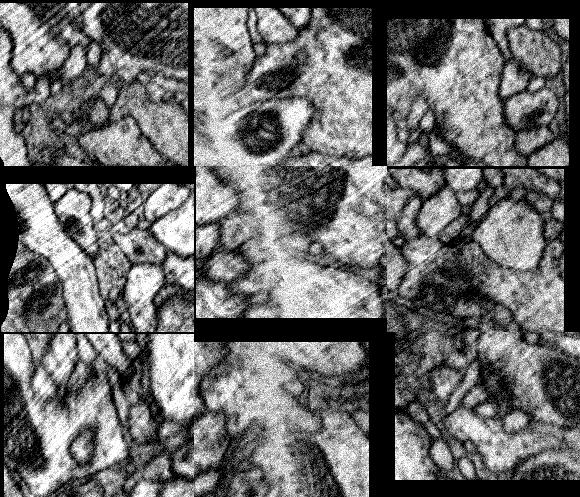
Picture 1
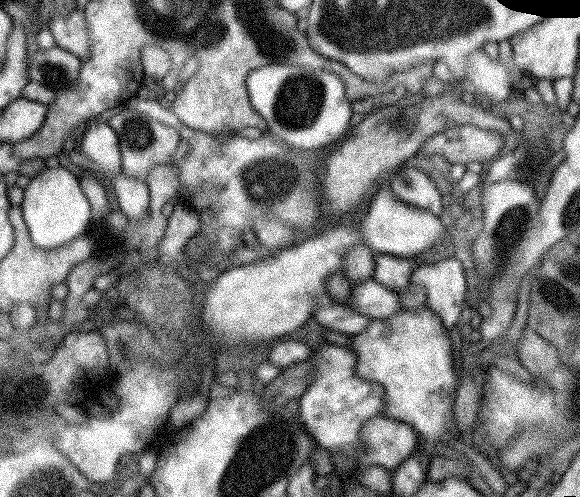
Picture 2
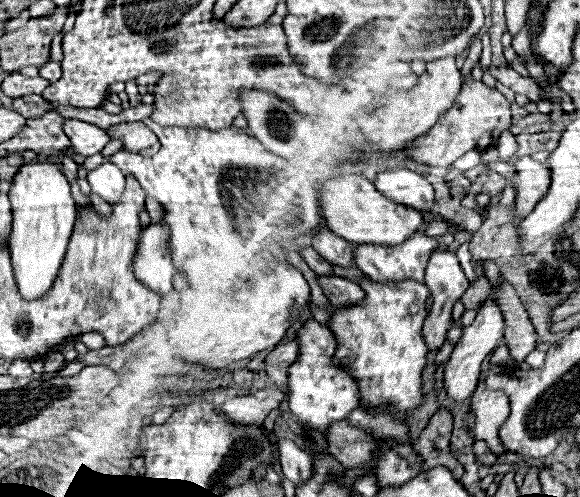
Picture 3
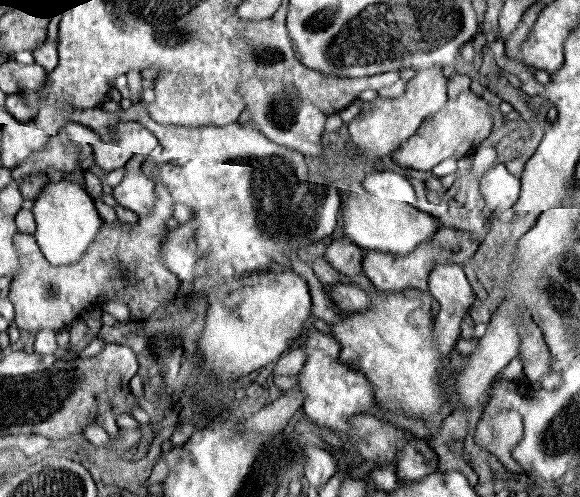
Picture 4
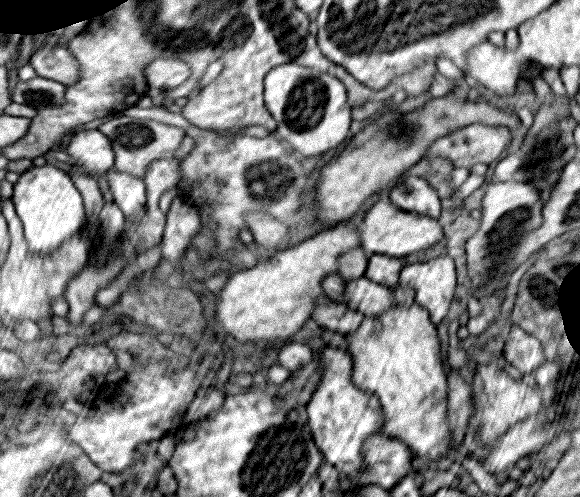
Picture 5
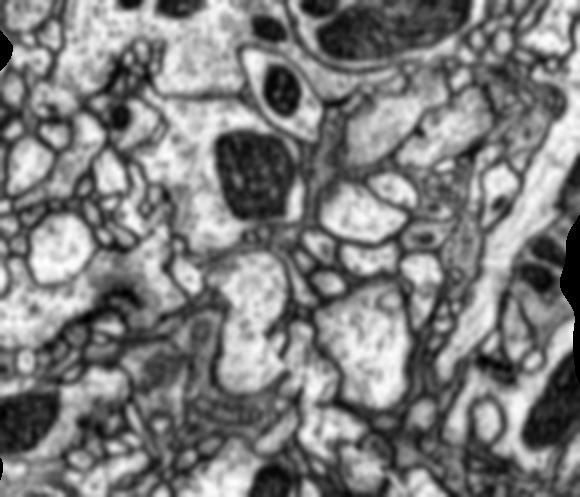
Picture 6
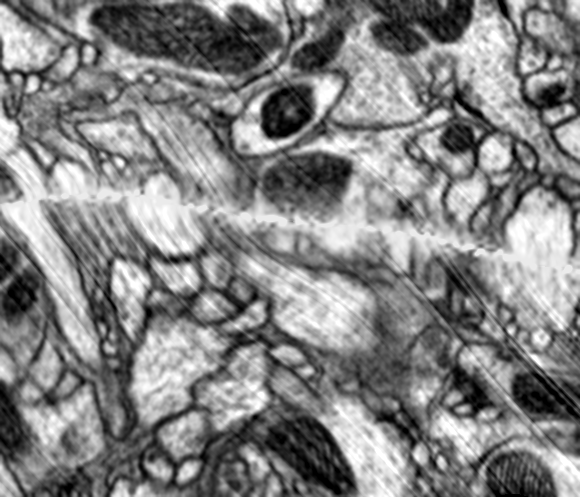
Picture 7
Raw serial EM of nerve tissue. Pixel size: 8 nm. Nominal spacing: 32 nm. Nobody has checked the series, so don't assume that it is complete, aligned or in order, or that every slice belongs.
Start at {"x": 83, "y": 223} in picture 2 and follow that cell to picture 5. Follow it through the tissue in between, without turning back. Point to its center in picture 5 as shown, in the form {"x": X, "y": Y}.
{"x": 47, "y": 198}

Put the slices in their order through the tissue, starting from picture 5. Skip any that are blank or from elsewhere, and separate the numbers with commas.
5, 2, 7, 1, 6, 4, 3

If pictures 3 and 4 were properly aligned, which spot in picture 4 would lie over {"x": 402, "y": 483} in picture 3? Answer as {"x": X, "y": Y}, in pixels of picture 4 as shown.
{"x": 419, "y": 476}

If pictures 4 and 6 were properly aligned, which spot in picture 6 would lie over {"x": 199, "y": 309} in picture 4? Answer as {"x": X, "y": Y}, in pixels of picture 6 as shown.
{"x": 210, "y": 326}

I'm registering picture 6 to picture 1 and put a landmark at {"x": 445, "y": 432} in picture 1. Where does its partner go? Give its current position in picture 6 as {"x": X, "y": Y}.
{"x": 157, "y": 473}

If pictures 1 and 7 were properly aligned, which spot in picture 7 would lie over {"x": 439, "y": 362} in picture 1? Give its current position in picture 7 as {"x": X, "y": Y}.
{"x": 423, "y": 373}

